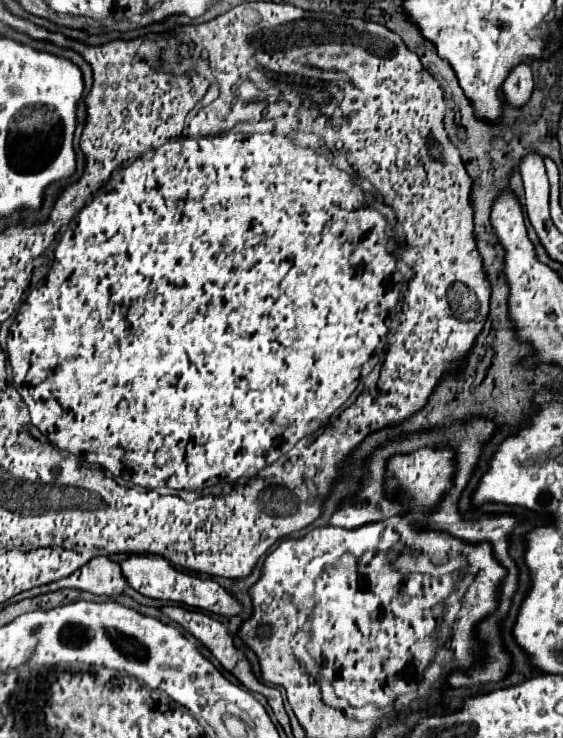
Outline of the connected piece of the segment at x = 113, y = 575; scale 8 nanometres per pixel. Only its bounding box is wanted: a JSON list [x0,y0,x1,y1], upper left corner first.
[19,556,125,600]

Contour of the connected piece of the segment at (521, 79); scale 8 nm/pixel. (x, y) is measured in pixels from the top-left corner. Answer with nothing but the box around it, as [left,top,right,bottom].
[502,64,534,108]

